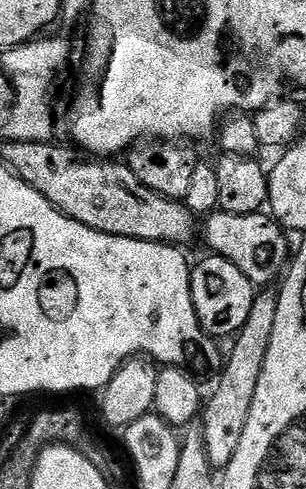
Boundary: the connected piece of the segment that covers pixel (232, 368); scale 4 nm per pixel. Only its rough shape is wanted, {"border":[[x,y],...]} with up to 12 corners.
{"border":[[257,292],[207,398],[213,470],[228,468],[270,351],[278,296]]}

